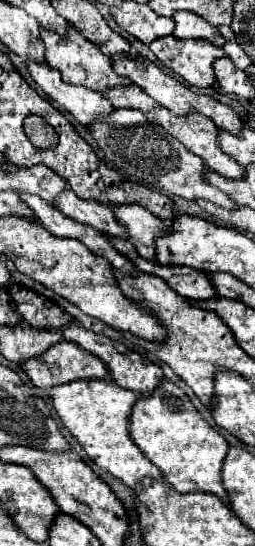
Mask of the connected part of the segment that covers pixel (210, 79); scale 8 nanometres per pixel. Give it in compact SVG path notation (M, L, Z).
M174 35L160 37L150 43L150 51L158 57L158 61L182 77L188 85L206 89L216 83L212 63L224 55L222 49L212 45L210 41L200 39L176 39Z

